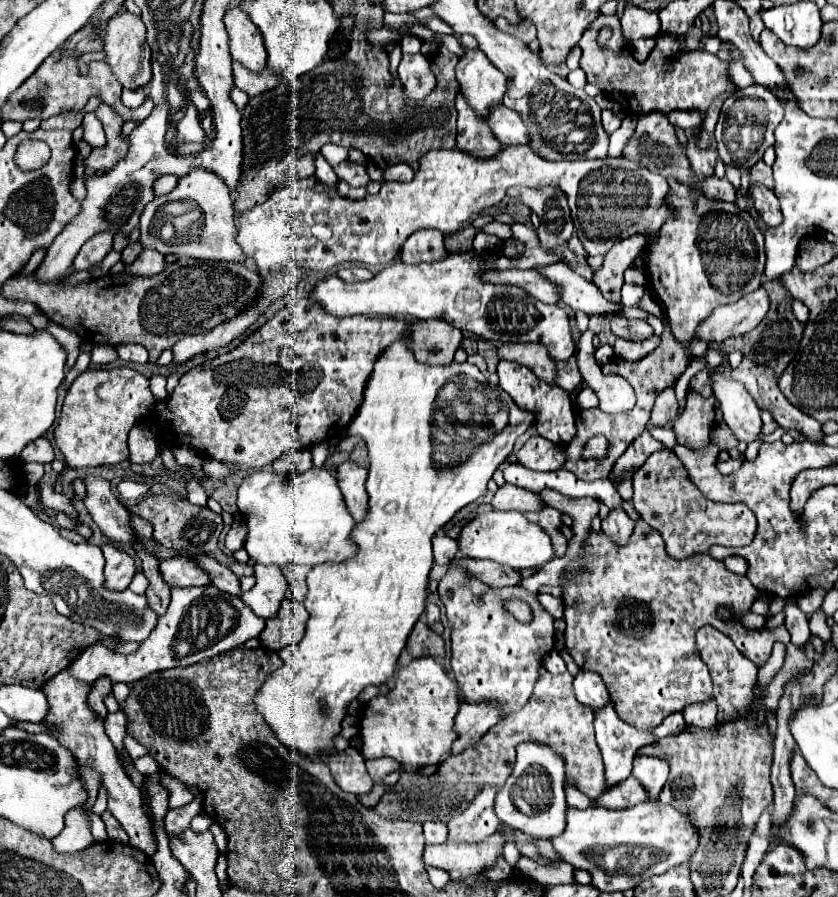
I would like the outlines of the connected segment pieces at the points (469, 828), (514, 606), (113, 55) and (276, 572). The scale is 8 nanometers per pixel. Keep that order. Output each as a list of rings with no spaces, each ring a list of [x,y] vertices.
[[[482,786],[476,798],[468,804],[468,808],[446,822],[448,826],[448,840],[486,840],[486,836],[492,836],[500,824],[496,812],[494,812],[494,798],[498,788],[494,786]]]
[[[510,600],[510,602],[506,602],[506,608],[516,616],[516,620],[522,620],[522,622],[532,620],[532,612],[530,612],[528,604],[524,604],[524,602],[520,602],[520,600]]]
[[[122,10],[116,16],[112,16],[106,24],[104,32],[104,52],[106,52],[106,62],[110,64],[114,76],[122,82],[124,88],[140,88],[148,84],[152,78],[150,70],[150,48],[144,40],[146,28],[144,22],[140,20],[138,14],[132,14],[130,10]]]
[[[256,564],[256,584],[250,592],[242,594],[242,600],[254,610],[260,618],[270,618],[276,614],[282,598],[286,596],[286,578],[278,566],[262,566]]]

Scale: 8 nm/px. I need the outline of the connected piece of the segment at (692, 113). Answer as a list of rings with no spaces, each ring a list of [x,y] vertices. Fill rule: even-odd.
[[[684,110],[684,112],[670,112],[666,114],[668,120],[674,124],[674,126],[680,126],[680,128],[698,128],[700,126],[700,116],[696,110]]]

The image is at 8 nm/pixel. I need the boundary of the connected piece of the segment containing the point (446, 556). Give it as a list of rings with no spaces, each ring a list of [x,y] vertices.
[[[438,532],[438,534],[434,536],[432,544],[434,544],[434,562],[440,564],[440,566],[448,564],[448,562],[456,556],[456,552],[458,552],[456,540],[448,538],[444,532]]]

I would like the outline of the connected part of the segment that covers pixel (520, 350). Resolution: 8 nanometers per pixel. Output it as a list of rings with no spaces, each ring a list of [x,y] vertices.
[[[502,344],[498,348],[500,360],[518,362],[526,368],[530,368],[540,380],[546,380],[548,384],[556,384],[558,380],[558,362],[550,360],[550,354],[542,344]]]

